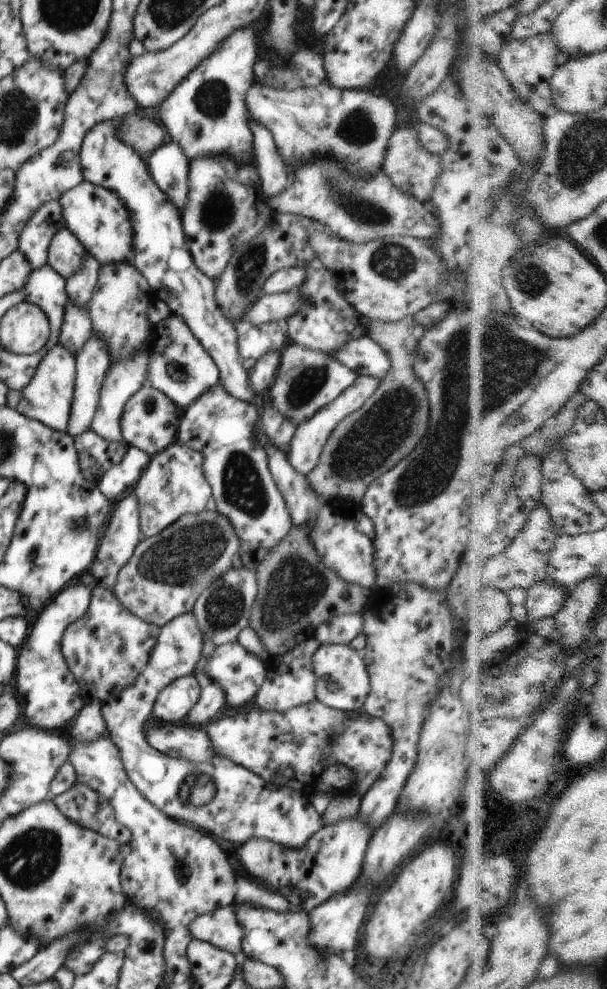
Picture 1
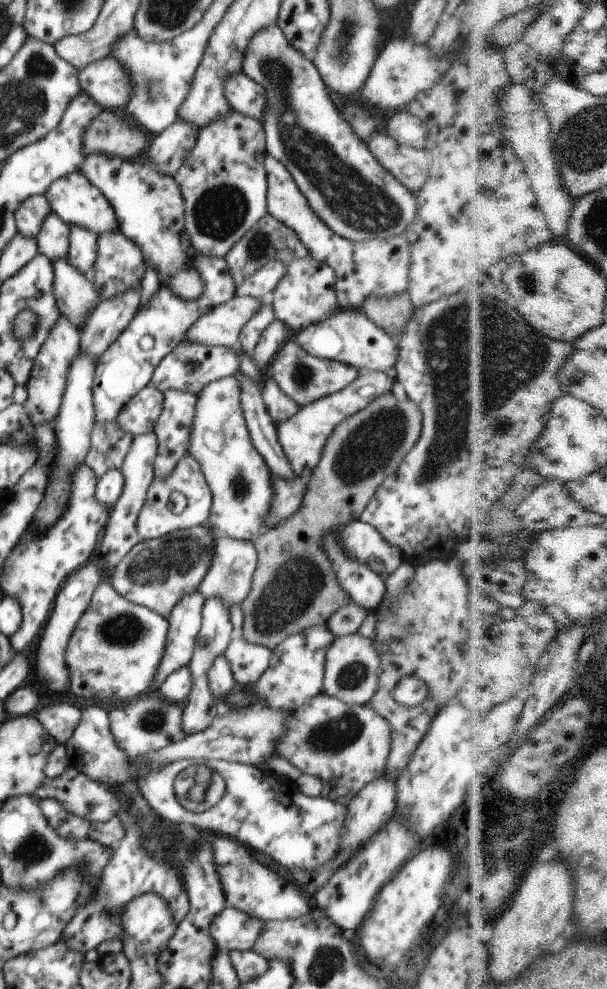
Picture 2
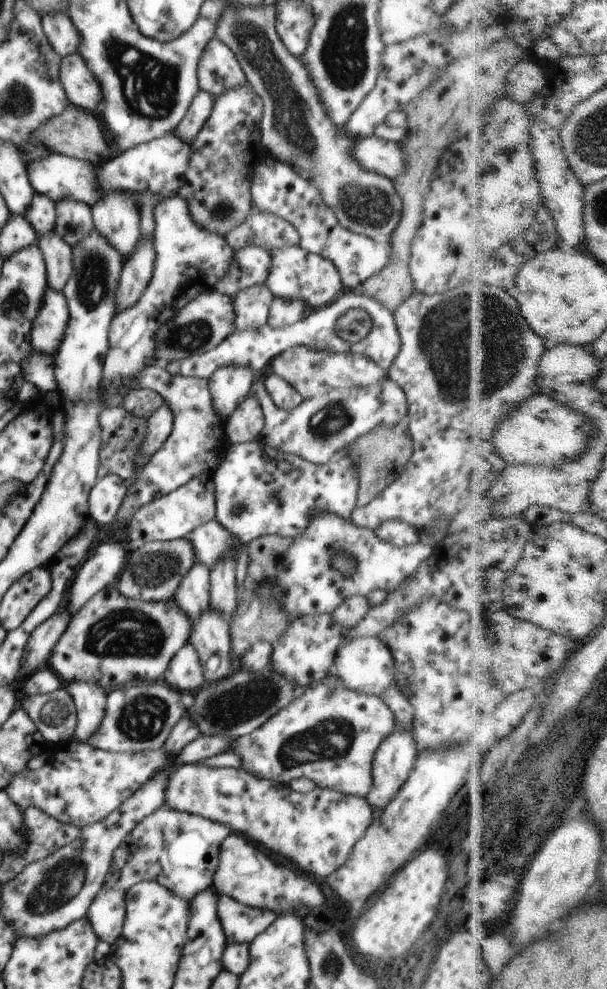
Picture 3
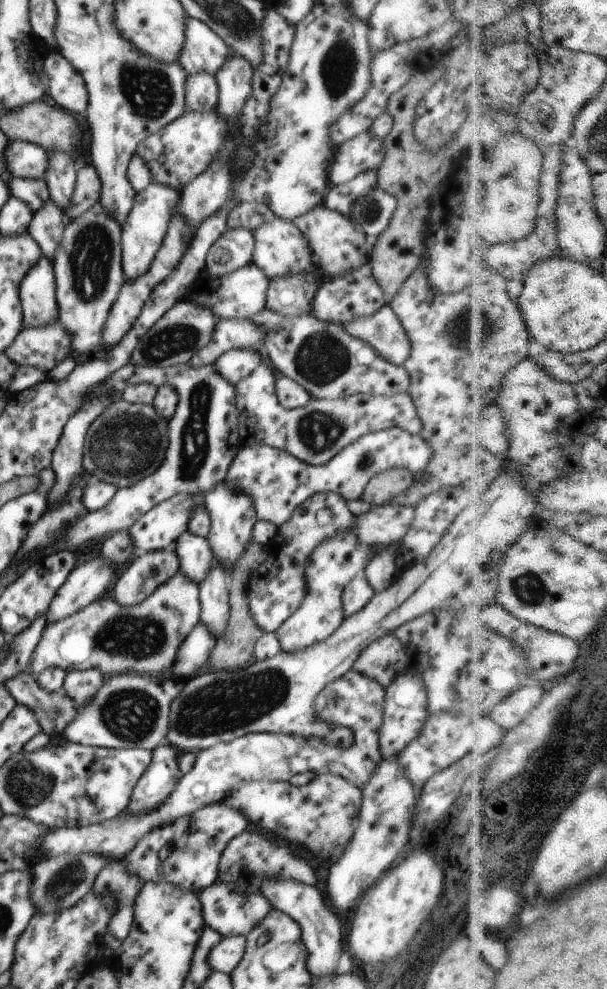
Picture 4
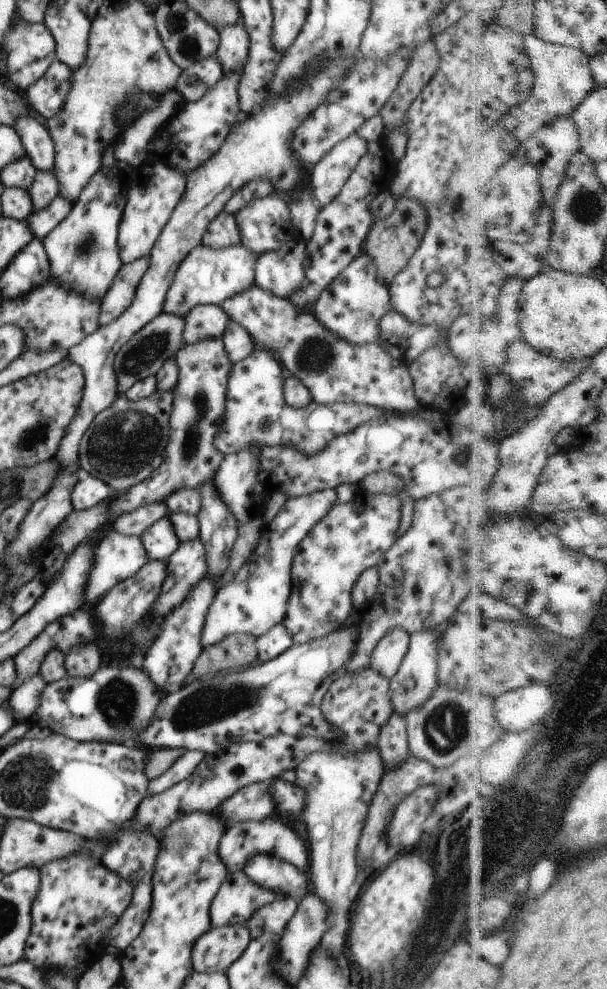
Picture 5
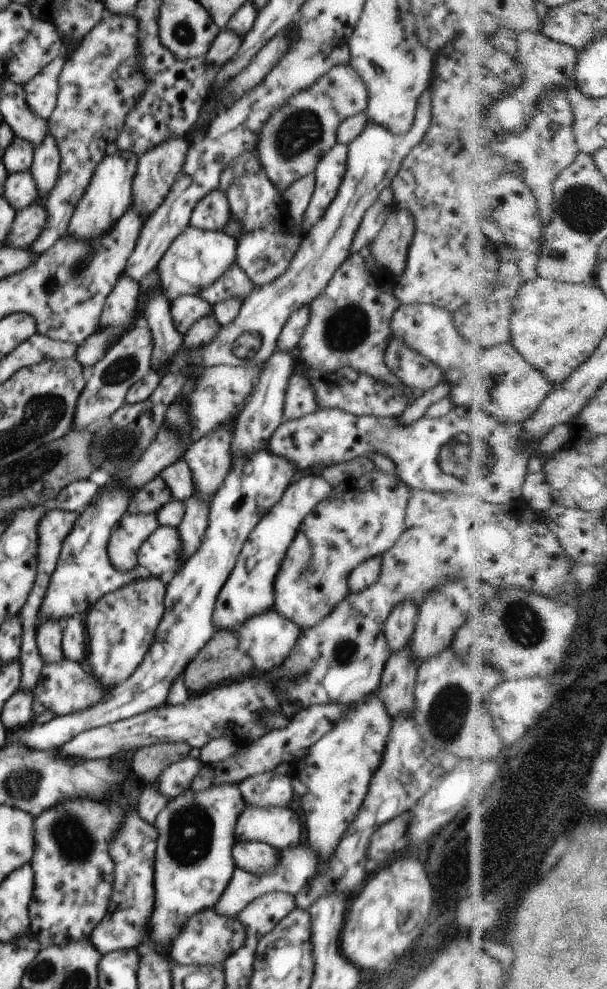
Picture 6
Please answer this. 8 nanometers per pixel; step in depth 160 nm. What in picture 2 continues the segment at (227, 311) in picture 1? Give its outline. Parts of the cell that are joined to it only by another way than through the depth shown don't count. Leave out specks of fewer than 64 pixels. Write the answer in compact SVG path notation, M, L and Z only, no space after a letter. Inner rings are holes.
M268 214L263 216L231 249L225 256L229 273L234 281L235 288L260 267L266 266L271 260L277 260L286 266L293 260L310 256L307 248L302 244L298 235L289 226L276 220Z

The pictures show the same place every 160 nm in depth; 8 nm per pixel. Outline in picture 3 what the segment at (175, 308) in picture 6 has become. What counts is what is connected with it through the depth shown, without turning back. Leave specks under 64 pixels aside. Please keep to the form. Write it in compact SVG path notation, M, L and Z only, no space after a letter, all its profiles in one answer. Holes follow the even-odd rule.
M348 291L348 294L341 294L332 304L310 310L302 320L290 326L274 328L265 323L260 328L234 328L218 346L207 353L197 355L195 359L170 362L164 367L176 376L202 379L209 379L222 364L248 366L260 372L278 354L298 346L368 356L387 371L398 356L401 340L394 315L388 308L360 291Z

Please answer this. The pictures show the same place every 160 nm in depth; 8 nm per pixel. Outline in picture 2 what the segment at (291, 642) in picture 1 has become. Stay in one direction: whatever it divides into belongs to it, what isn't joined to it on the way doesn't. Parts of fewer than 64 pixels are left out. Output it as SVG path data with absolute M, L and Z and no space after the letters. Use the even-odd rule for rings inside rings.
M406 293L391 299L367 298L360 310L384 332L387 332L395 345L400 345L401 338L407 329L407 322L413 315L415 306ZM388 391L336 425L324 445L317 467L307 480L301 507L284 523L251 540L257 552L257 567L248 596L241 604L244 621L243 630L238 635L250 641L250 644L265 645L272 650L288 635L326 624L329 616L353 602L338 582L337 574L323 549L323 541L332 528L356 520L364 512L377 488L386 477L396 472L408 451L416 444L422 422L423 416L416 403L399 402L394 393Z

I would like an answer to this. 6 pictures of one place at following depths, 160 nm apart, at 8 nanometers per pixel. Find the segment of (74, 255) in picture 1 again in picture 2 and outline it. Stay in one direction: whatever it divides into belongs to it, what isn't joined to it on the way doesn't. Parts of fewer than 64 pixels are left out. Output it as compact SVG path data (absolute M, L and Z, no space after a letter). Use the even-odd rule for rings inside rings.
M54 212L48 215L37 236L37 251L51 261L69 258L69 226Z

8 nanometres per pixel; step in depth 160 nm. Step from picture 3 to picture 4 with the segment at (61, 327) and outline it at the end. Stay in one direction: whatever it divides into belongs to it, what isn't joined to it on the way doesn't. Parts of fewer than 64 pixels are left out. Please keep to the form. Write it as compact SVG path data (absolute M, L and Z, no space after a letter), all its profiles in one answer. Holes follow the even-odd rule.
M42 254L20 280L23 327L38 328L59 320L53 264Z

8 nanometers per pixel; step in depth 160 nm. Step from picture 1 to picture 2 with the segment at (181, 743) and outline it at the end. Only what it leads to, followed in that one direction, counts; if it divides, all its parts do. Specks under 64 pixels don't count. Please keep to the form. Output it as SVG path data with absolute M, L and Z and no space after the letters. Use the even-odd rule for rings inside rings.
M160 692L142 694L137 699L127 702L127 706L114 708L108 714L115 742L126 751L130 759L163 749L186 738L182 728L183 706L167 701Z

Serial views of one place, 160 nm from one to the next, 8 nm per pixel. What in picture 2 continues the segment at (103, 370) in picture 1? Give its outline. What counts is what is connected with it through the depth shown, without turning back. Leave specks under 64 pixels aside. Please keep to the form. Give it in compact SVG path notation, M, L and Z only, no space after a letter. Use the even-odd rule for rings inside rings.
M141 284L117 297L100 301L79 333L82 353L98 362L102 353L118 338L137 314Z

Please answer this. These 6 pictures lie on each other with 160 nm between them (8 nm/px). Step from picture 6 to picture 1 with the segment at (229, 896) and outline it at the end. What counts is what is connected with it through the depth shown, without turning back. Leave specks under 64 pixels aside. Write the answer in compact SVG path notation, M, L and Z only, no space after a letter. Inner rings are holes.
M232 905L194 918L189 931L194 939L209 942L237 957L242 956L243 928Z

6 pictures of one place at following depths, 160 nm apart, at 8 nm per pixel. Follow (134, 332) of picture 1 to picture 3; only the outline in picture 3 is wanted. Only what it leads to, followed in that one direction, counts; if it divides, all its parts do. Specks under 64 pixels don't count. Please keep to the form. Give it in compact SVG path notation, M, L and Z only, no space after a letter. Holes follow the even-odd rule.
M112 191L91 207L93 226L124 259L130 258L140 240L140 210L132 191Z

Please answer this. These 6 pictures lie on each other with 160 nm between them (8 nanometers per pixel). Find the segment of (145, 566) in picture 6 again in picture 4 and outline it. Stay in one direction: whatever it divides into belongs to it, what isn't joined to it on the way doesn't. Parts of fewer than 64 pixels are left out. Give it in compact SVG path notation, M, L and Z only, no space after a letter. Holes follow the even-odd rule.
M176 494L174 498L170 498L161 504L158 504L154 509L151 509L129 529L132 542L140 550L146 552L156 552L158 550L169 551L172 542L176 542L180 534L184 534L188 529L190 518L194 514L194 510L198 508L198 501L200 506L205 508L204 494Z

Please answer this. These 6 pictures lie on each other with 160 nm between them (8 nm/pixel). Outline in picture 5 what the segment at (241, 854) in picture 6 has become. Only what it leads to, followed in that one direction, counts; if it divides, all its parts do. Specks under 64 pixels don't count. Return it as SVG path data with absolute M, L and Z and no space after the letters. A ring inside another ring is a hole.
M256 854L246 864L244 873L258 886L278 892L279 896L303 898L308 892L306 874L272 854Z

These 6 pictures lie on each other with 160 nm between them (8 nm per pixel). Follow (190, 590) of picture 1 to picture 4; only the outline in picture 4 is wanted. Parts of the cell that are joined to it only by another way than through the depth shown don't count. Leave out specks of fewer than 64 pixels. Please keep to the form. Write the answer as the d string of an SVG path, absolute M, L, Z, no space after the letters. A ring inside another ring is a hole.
M173 550L144 552L130 562L128 569L114 586L118 606L136 606L149 598L166 580L179 570L178 556Z

